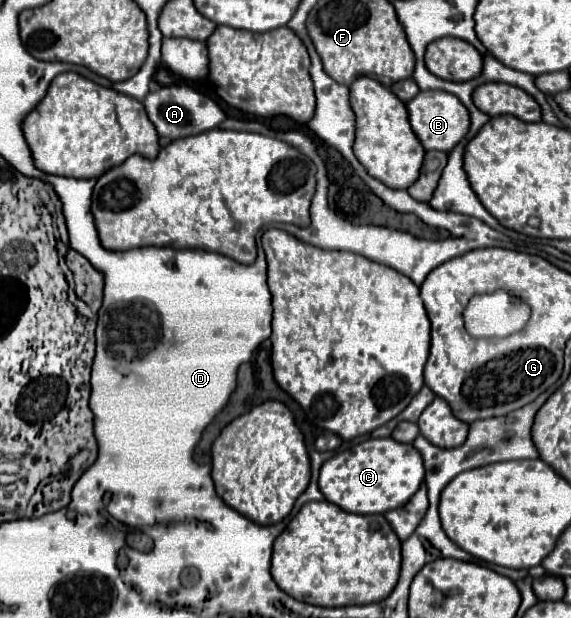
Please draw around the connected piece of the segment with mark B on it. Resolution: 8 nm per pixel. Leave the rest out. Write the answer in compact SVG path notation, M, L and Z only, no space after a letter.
M419 92L413 100L407 104L409 122L415 132L415 136L421 140L425 150L443 150L449 152L467 132L469 132L469 112L467 108L449 92Z

